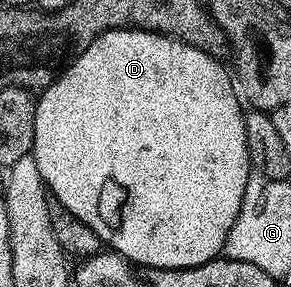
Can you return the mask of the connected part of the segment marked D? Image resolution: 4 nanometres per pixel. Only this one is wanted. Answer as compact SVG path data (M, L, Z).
M109 31L104 33L96 41L92 41L92 45L88 45L88 49L84 49L84 53L80 53L78 58L37 96L36 102L36 125L34 126L34 150L32 152L36 165L40 169L40 177L46 182L49 194L55 200L68 208L76 217L80 217L80 221L84 221L84 225L88 225L88 229L92 229L92 233L96 233L96 237L100 237L100 241L109 250L122 255L125 259L130 260L131 264L138 263L145 269L153 269L155 267L163 267L164 269L180 269L181 267L195 267L196 265L204 265L209 259L217 259L223 254L226 246L226 238L232 229L232 225L236 221L236 217L240 213L240 205L244 197L244 189L248 185L248 181L252 177L252 168L250 166L250 158L248 157L248 141L244 141L244 114L243 104L240 102L239 96L236 94L235 84L232 82L232 75L229 70L226 71L221 67L219 60L213 55L204 53L200 49L196 49L192 45L184 45L175 39L169 39L166 35L157 35L151 31Z

